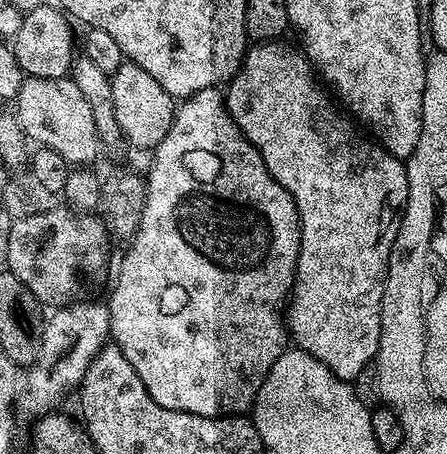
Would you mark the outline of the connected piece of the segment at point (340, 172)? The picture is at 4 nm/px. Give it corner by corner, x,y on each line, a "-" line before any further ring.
274,40
266,43
255,43
248,48
246,55
243,56
243,63
239,66
238,73
231,78
226,86
227,110
231,118
237,123
239,130
249,139
251,146
258,149
260,155
263,156
263,162
269,171
269,175
273,175
273,179
277,179
277,183
281,183
281,187
285,187
285,191
289,191
293,203
299,206
299,230
301,231
299,262
295,268
295,283
291,286
289,304
285,309
285,324
289,330
290,340
298,348
304,349
309,355
313,355
313,359
325,363
325,367
329,367
329,371
333,371
333,375
337,375
343,381
354,382
366,365
374,362
379,356
383,284
388,280
387,268
391,262
391,252
399,234
399,223
407,203
407,167
400,158
387,152
382,145
376,143
370,136
367,136
368,138
362,137
335,110
336,102
330,96
327,98
323,94
324,86
317,80
311,62
298,48
296,48
297,50
286,49
285,46
279,44
283,43

